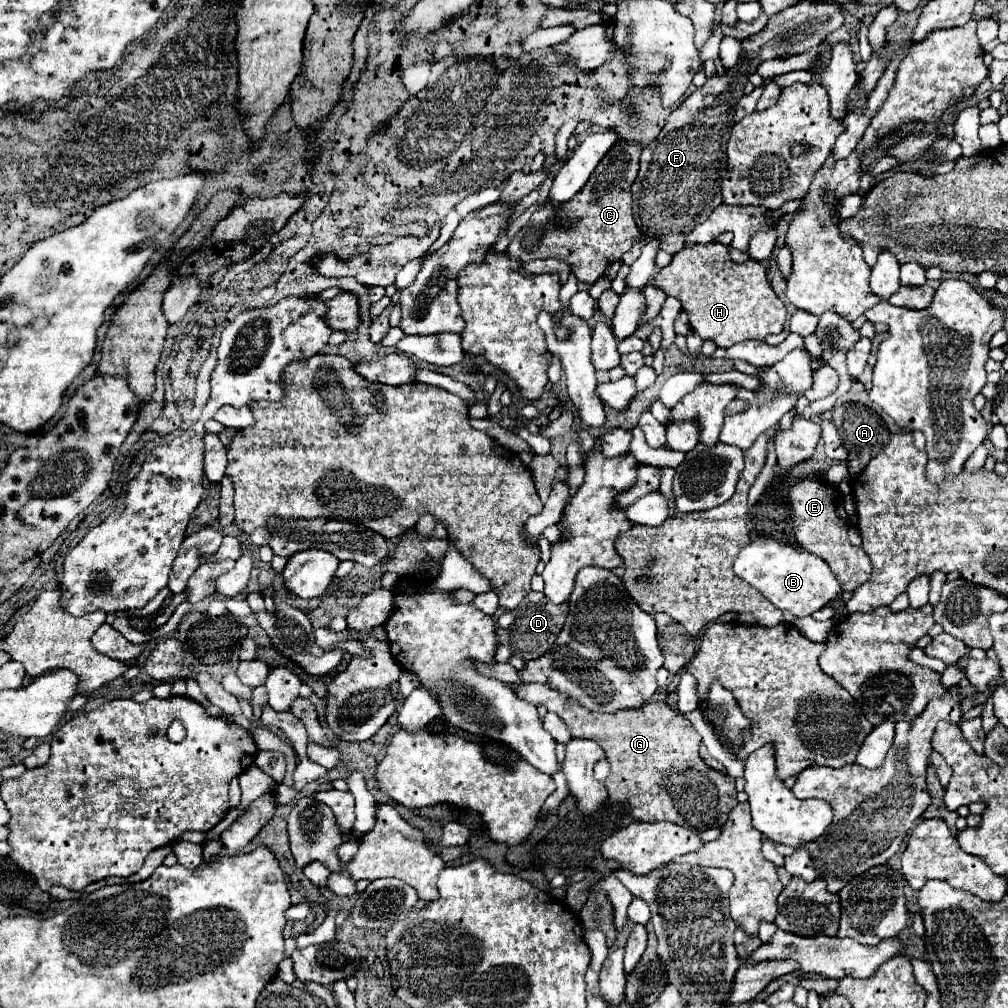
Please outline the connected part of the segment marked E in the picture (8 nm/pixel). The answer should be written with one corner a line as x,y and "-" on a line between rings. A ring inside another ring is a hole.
803,479
791,487
789,503
793,507
793,537
797,545
821,557
837,575
843,591
855,591
861,587
871,575
871,561
863,547
849,543
849,521
843,509
841,491
827,481

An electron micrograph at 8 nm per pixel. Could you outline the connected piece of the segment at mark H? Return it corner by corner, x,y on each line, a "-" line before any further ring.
721,243
685,247
671,257
669,265
657,271
653,285
667,295
681,299
695,333
701,339
715,341
719,347
731,347
747,339
765,339
769,333
781,333
787,311
767,281
767,269
755,259
725,267
729,259
729,249

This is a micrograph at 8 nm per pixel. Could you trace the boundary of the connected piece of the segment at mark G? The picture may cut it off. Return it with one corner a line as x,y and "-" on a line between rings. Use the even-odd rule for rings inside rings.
515,683
511,687
519,699
537,707
545,705
547,711
563,717
573,737
593,739
603,747
611,765
611,775
605,779
609,803
629,805
635,821
673,821
693,829
709,829
725,825
731,809
737,807
735,781
711,769
699,757
701,735
665,701
649,701
639,709
597,715
583,711
583,707
575,703
565,703
563,695
557,695
557,691
545,685

